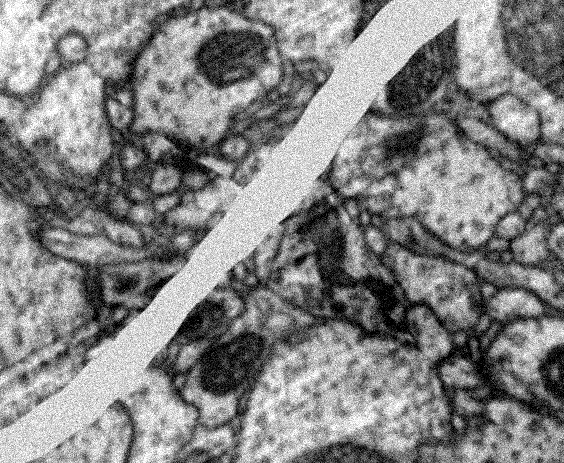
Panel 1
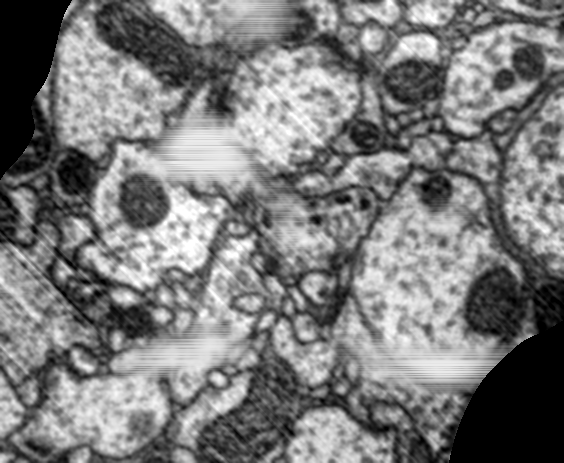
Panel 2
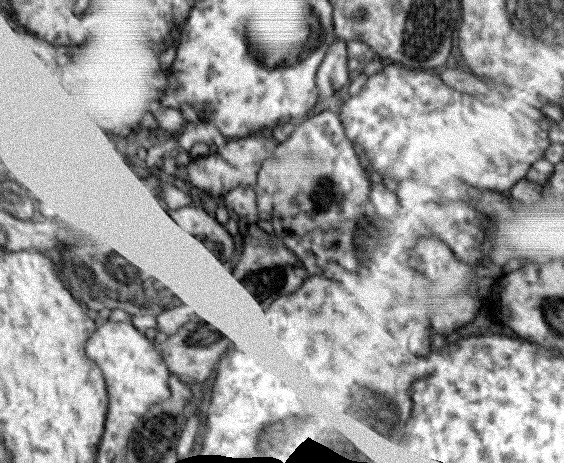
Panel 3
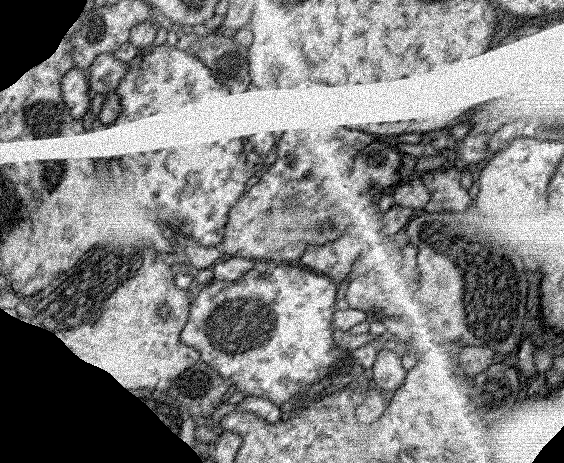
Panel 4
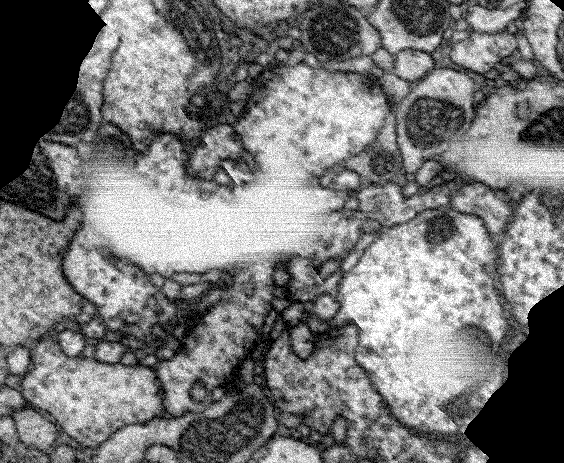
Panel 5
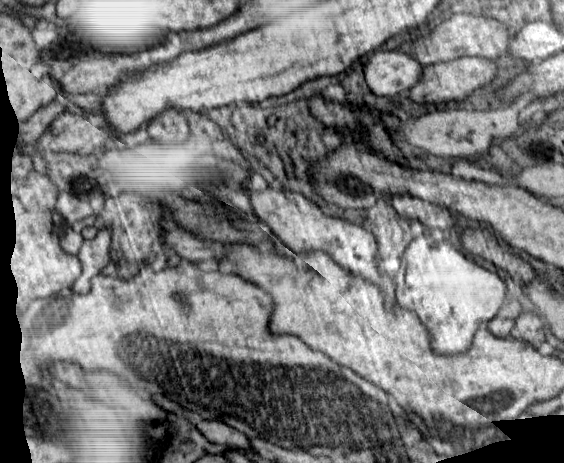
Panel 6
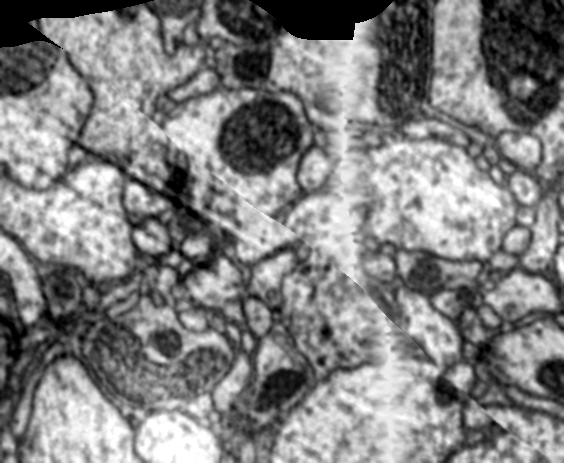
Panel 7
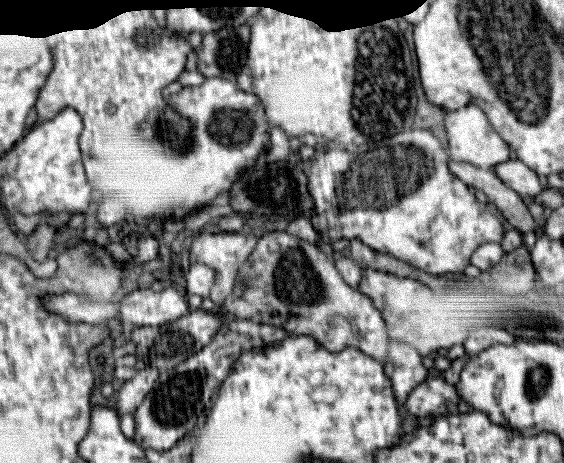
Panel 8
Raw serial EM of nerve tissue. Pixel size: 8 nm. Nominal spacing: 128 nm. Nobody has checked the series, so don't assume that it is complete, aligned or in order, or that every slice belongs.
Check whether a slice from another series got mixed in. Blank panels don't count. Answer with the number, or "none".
6

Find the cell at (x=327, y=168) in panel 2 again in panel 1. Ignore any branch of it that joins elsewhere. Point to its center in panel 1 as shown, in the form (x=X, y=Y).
(x=373, y=237)

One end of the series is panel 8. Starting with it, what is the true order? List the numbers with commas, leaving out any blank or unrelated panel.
8, 1, 3, 7, 4, 2, 5

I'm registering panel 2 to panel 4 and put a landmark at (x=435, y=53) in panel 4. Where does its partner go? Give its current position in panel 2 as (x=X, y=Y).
(x=411, y=340)

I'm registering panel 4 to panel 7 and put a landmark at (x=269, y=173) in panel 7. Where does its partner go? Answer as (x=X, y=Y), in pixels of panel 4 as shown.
(x=258, y=298)

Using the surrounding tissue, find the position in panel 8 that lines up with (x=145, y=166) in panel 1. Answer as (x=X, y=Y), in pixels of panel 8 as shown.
(x=123, y=223)

